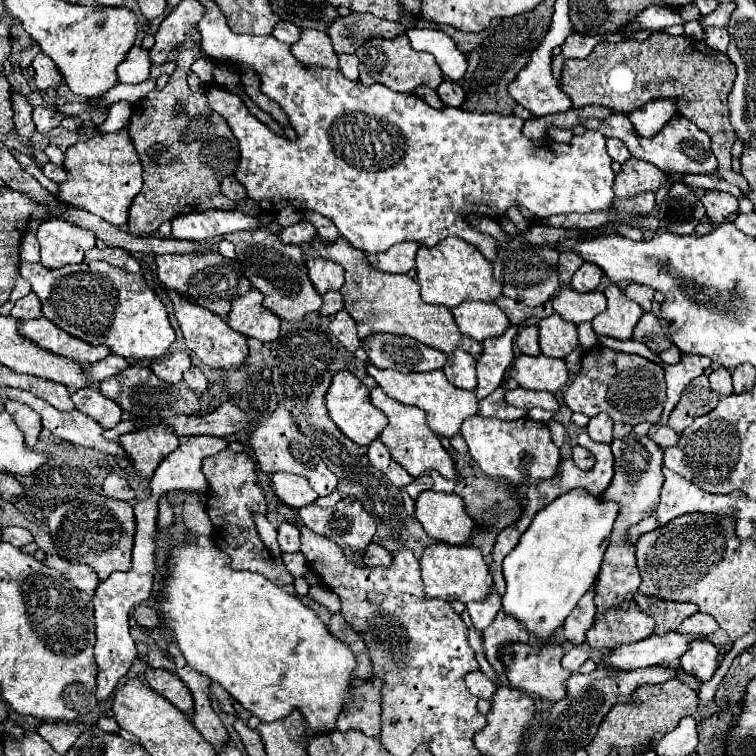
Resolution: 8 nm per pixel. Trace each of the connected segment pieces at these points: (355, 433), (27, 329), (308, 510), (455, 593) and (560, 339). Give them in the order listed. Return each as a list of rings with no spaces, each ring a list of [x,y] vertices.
[[[340,370],[340,372],[334,374],[334,378],[330,382],[330,388],[324,396],[324,404],[326,404],[328,416],[340,428],[340,432],[360,446],[368,446],[374,438],[378,438],[378,434],[384,430],[384,426],[388,422],[386,416],[370,404],[368,388],[348,370]]]
[[[36,318],[36,320],[22,320],[18,334],[32,340],[36,346],[70,358],[74,362],[80,364],[92,364],[92,362],[100,362],[102,358],[106,358],[110,352],[104,346],[92,346],[84,340],[76,340],[74,336],[68,336],[64,330],[60,330],[58,326],[54,326],[48,318]]]
[[[348,496],[344,500],[340,500],[334,508],[322,508],[318,504],[310,504],[298,510],[300,522],[310,528],[312,532],[336,542],[338,546],[348,546],[354,552],[362,552],[368,548],[368,544],[372,542],[372,536],[376,532],[376,522],[368,516],[368,512],[362,508],[360,500],[354,496]]]
[[[444,542],[428,546],[420,558],[420,570],[424,580],[424,592],[428,598],[458,600],[462,604],[482,602],[492,592],[492,576],[476,546],[448,546]]]
[[[556,314],[542,318],[538,322],[538,328],[540,328],[540,350],[546,356],[566,358],[574,348],[580,346],[576,324],[566,322]]]

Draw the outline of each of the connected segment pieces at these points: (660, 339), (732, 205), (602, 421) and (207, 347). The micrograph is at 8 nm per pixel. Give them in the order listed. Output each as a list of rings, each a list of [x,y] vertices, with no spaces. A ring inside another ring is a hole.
[[[646,312],[640,318],[640,322],[636,324],[634,340],[646,344],[654,354],[660,354],[660,352],[664,352],[664,350],[668,350],[672,346],[672,342],[666,338],[666,334],[664,334],[664,330],[660,326],[660,320],[650,312]]]
[[[706,192],[702,198],[706,216],[712,224],[722,224],[730,214],[738,212],[738,200],[728,192]]]
[[[598,414],[590,418],[586,430],[594,442],[612,442],[612,420],[608,414]]]
[[[168,292],[172,304],[174,304],[174,312],[176,312],[176,320],[180,324],[180,330],[184,334],[184,340],[188,344],[188,348],[210,368],[240,368],[244,366],[246,358],[248,358],[248,344],[246,344],[246,336],[232,330],[224,318],[218,318],[216,314],[208,312],[206,308],[200,308],[196,304],[190,304],[188,300],[184,300],[180,294],[176,292]]]

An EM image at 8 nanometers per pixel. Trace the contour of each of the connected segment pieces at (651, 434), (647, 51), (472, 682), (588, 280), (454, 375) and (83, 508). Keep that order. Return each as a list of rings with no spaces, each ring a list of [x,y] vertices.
[[[656,424],[656,426],[652,426],[652,428],[648,430],[648,438],[654,440],[654,442],[656,442],[658,446],[662,446],[662,448],[678,444],[678,434],[672,432],[668,426],[660,426],[660,424]]]
[[[654,32],[646,40],[626,38],[622,42],[600,42],[584,60],[566,58],[562,68],[560,88],[572,100],[572,108],[600,104],[620,114],[630,114],[644,104],[658,98],[678,100],[678,112],[690,122],[698,124],[712,140],[712,152],[718,158],[718,174],[736,184],[745,195],[750,192],[742,174],[732,170],[730,148],[736,142],[736,132],[728,122],[728,92],[732,90],[736,68],[724,54],[720,56],[706,42],[688,36],[672,36]]]
[[[480,670],[468,672],[468,674],[464,676],[464,682],[466,682],[466,688],[468,688],[474,696],[478,696],[478,698],[490,700],[490,696],[492,696],[494,690],[496,690],[496,686],[492,684],[492,680],[488,680]]]
[[[584,262],[584,264],[576,270],[570,286],[572,286],[572,290],[576,290],[576,292],[592,292],[592,290],[596,290],[596,286],[600,284],[600,278],[602,278],[602,270],[600,270],[596,264]]]
[[[454,350],[444,364],[446,378],[464,390],[476,388],[476,358],[464,350]]]
[[[90,494],[60,504],[46,520],[58,556],[70,564],[88,564],[96,570],[100,580],[106,580],[116,570],[130,570],[134,546],[134,508],[130,502]]]

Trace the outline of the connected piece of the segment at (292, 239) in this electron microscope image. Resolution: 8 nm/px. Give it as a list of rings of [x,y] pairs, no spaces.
[[[298,222],[298,224],[292,224],[292,226],[286,226],[278,232],[278,238],[284,242],[284,244],[306,244],[310,242],[312,238],[316,236],[316,228],[310,224],[310,222]]]

